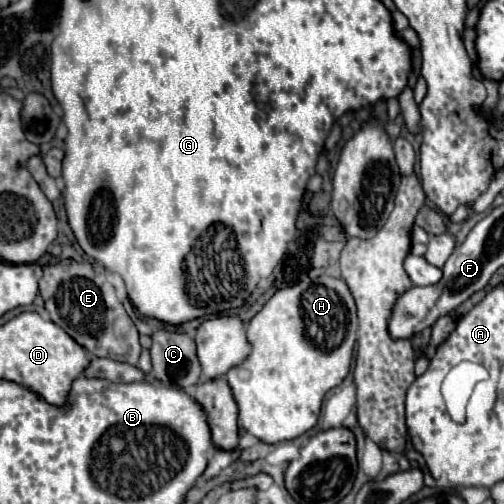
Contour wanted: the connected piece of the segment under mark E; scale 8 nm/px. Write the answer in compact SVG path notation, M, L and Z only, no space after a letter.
M76 261L48 265L44 267L44 277L40 281L40 295L46 301L50 319L88 353L94 357L118 357L118 361L136 365L140 357L138 331L118 301L104 271Z

